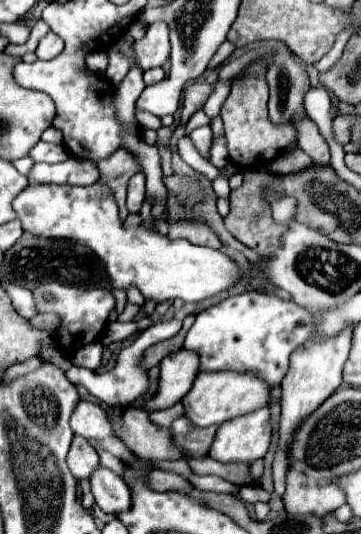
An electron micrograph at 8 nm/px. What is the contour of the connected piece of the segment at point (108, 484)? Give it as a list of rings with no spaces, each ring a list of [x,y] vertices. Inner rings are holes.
[[[98,466],[90,476],[90,484],[96,504],[102,508],[102,512],[120,514],[132,506],[132,494],[128,484],[112,470]]]

